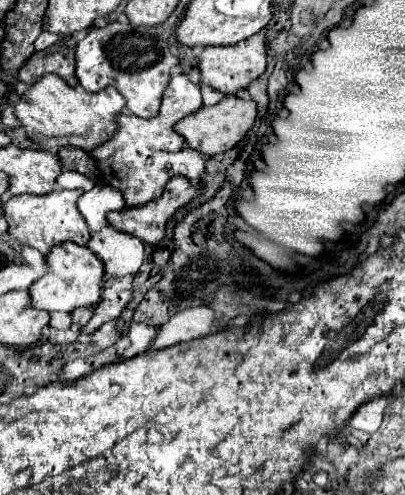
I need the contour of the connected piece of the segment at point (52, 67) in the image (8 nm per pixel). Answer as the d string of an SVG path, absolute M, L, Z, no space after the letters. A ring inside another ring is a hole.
M65 38L47 50L35 52L19 70L17 78L25 84L35 84L45 74L61 76L69 86L77 86L79 80L75 76L75 38Z

